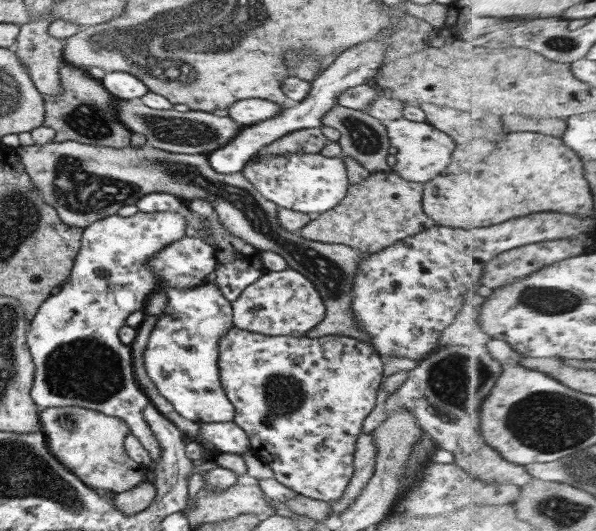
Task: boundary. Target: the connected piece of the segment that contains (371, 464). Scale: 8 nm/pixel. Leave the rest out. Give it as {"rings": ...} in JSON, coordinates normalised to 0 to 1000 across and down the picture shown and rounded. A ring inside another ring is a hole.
{"rings":[[[622,814],[602,817],[592,849],[592,891],[569,940],[552,945],[555,970],[572,968],[606,927],[629,885],[629,836]]]}

